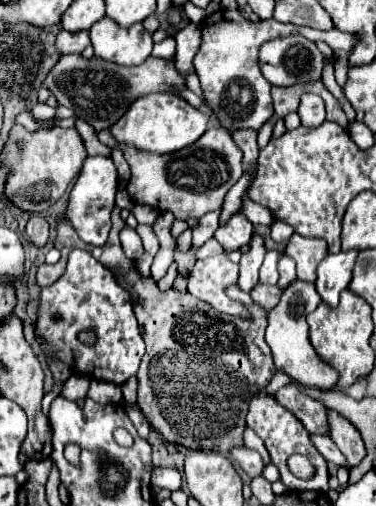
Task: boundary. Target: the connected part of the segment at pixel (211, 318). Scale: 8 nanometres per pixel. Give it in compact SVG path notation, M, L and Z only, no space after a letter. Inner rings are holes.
M119 207L113 209L113 227L103 247L83 245L75 229L71 229L71 225L67 225L63 219L55 239L55 247L61 251L61 259L55 265L39 265L37 285L47 287L63 275L71 249L83 247L91 251L99 263L117 275L115 279L119 285L131 293L133 311L147 343L147 353L143 355L141 367L137 371L137 405L149 419L151 427L157 429L169 443L183 445L187 449L227 453L231 447L243 445L249 401L257 395L257 391L267 387L275 373L273 355L265 343L267 315L263 315L251 297L239 291L237 285L233 285L227 293L247 307L249 319L219 313L209 303L193 297L189 291L179 291L175 287L161 291L153 277L141 275L135 263L125 257L119 243L119 231L123 229L119 211Z

